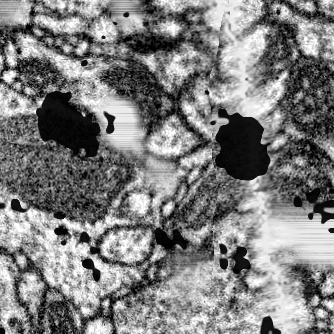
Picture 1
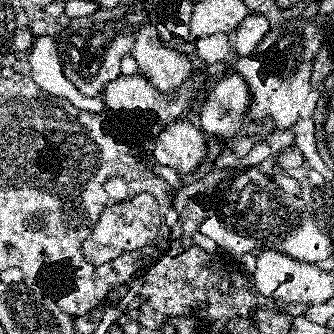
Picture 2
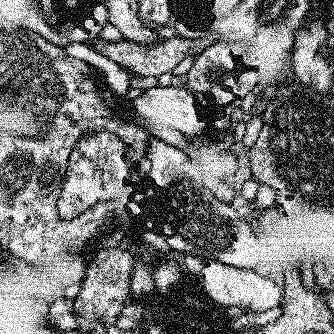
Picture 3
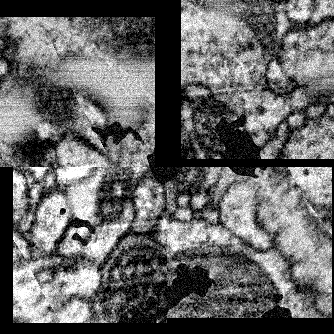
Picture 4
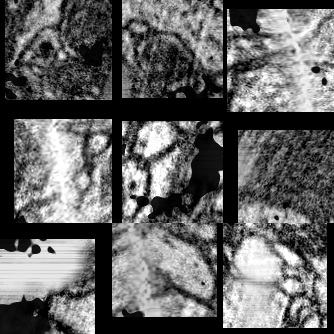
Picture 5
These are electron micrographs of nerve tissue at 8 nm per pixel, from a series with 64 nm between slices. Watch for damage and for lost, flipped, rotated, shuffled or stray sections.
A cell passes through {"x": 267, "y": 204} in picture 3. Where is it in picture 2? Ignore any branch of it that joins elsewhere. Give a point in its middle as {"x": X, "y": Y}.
{"x": 305, "y": 132}

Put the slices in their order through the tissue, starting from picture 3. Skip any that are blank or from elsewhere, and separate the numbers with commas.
3, 2, 4, 5, 1

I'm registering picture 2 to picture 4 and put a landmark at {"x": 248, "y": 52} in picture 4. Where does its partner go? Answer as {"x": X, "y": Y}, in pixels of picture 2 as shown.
{"x": 56, "y": 230}

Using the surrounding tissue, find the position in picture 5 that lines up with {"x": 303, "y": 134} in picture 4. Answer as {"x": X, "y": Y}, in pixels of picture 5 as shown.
{"x": 261, "y": 84}

